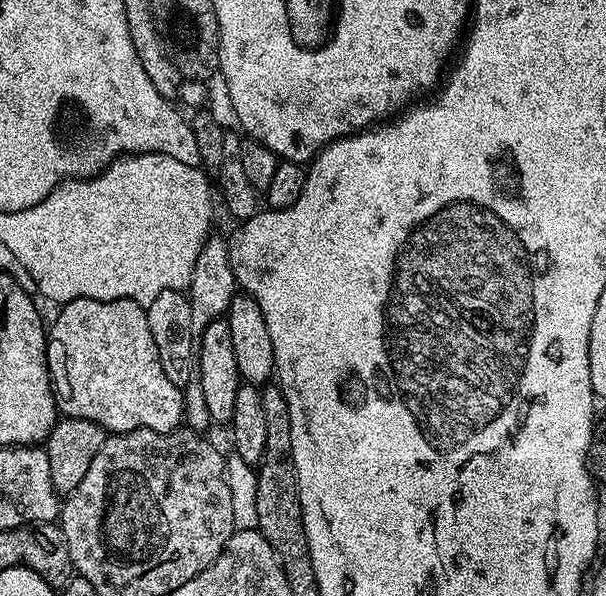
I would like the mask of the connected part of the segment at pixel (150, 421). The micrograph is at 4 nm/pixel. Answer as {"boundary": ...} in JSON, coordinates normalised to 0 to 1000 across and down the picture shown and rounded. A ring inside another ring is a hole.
{"boundary":[[[130,498],[127,503],[119,503],[116,510],[99,512],[94,532],[89,534],[87,544],[79,545],[78,562],[74,567],[74,599],[81,609],[81,634],[87,639],[87,648],[91,653],[91,663],[94,668],[94,688],[102,700],[122,698],[124,701],[137,701],[139,705],[149,705],[157,708],[172,718],[175,727],[191,728],[196,725],[219,725],[224,718],[241,718],[243,721],[256,721],[257,725],[290,725],[300,716],[305,701],[305,666],[302,663],[300,653],[289,648],[289,641],[282,641],[282,634],[276,634],[276,628],[269,628],[269,607],[262,607],[262,587],[256,587],[256,567],[249,567],[249,547],[243,547],[243,527],[239,525],[239,517],[234,512],[224,510],[221,503],[152,503],[150,500]]]}

